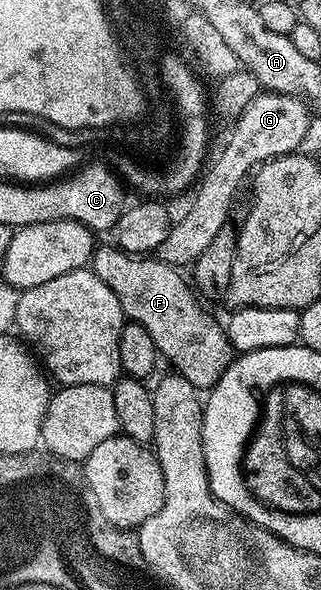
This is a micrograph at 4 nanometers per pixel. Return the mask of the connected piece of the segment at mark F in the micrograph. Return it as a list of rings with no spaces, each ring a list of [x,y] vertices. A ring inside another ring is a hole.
[[[99,245],[92,259],[92,269],[120,300],[123,315],[138,322],[152,336],[159,355],[171,362],[173,369],[200,392],[209,391],[230,367],[236,351],[226,335],[226,327],[198,307],[199,299],[191,283],[182,279],[183,271],[169,266],[156,256],[126,254],[117,245]],[[198,301],[198,302],[197,302]]]

